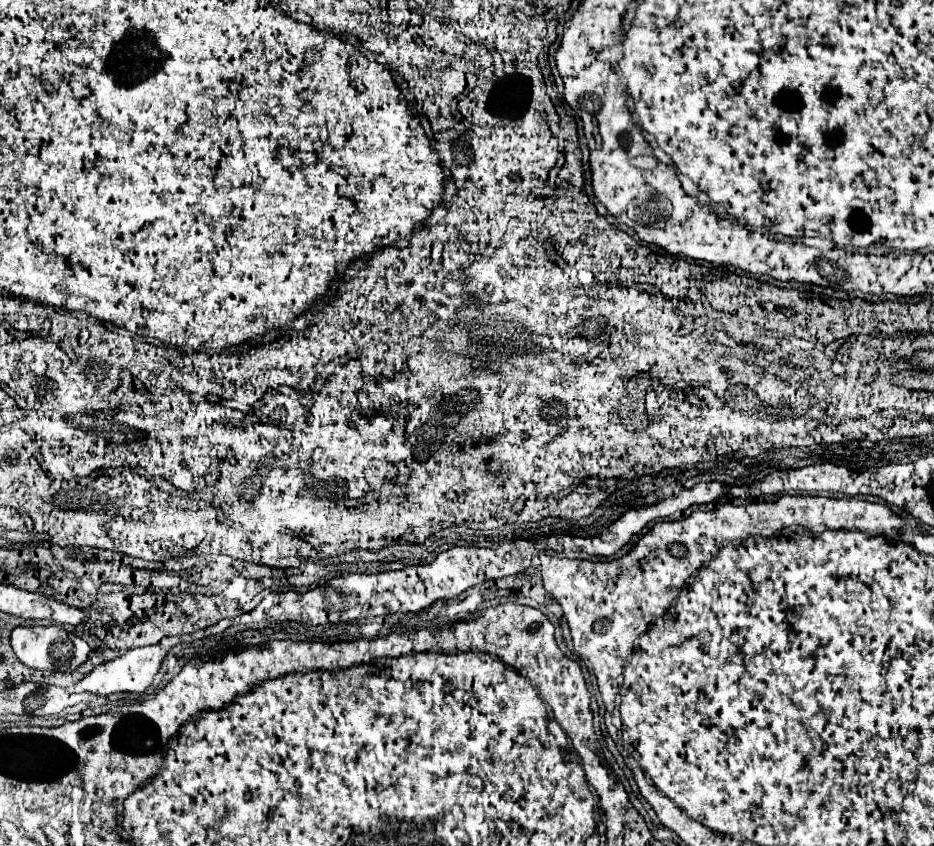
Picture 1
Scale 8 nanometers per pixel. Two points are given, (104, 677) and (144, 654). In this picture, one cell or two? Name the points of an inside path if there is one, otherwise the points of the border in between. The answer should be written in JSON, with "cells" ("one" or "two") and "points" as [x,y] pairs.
{"cells":"one","points":[[118,670]]}

